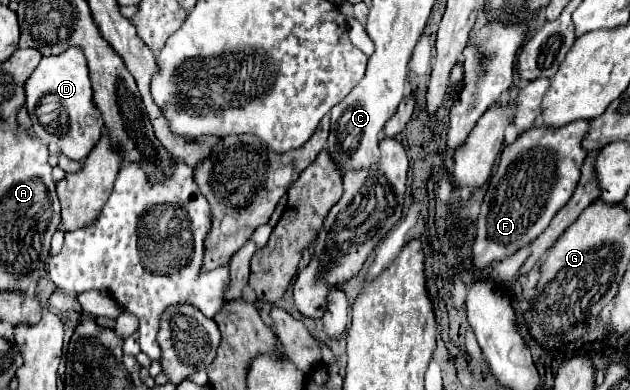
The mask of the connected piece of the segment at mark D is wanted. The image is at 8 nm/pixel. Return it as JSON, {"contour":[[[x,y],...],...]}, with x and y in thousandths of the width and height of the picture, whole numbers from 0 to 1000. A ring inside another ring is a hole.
{"contour":[[[111,121],[95,141],[67,146],[38,223],[54,346],[76,372],[89,372],[108,408],[130,413],[156,367],[165,331],[162,295],[146,259],[146,218],[130,126]]]}

